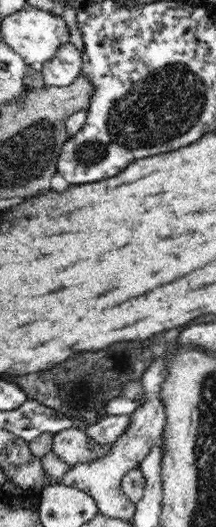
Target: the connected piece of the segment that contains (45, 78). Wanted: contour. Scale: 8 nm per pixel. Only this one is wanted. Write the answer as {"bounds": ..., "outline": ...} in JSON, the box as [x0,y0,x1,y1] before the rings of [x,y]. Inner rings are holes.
{"bounds":[38,44,82,87],"outline":[[[74,44],[60,45],[56,55],[39,66],[38,77],[46,86],[67,87],[82,73],[82,54]]]}

